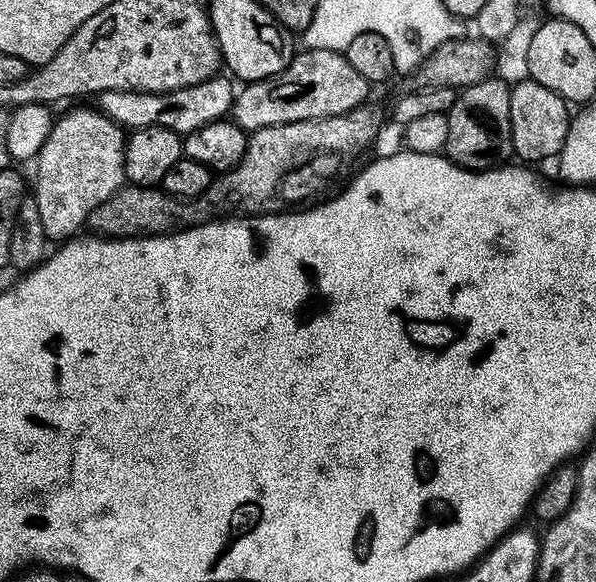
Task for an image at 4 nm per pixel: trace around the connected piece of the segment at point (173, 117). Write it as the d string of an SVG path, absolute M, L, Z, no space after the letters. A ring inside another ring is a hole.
M216 76L201 84L193 84L189 88L181 88L168 94L150 94L140 90L106 90L98 95L97 106L108 118L112 118L124 128L160 126L182 136L210 122L226 119L230 115L237 90L236 87L231 87L230 77L223 77Z

